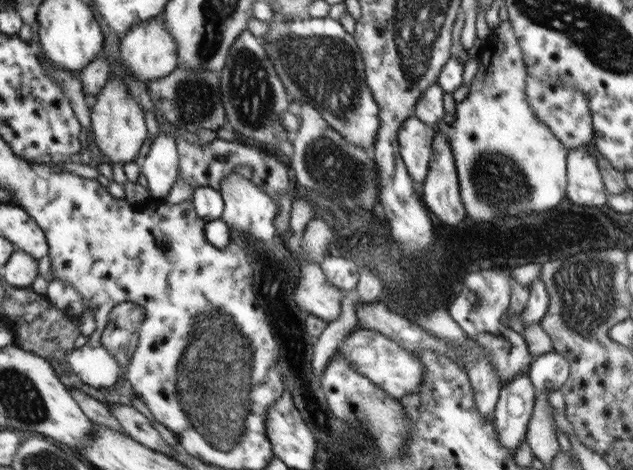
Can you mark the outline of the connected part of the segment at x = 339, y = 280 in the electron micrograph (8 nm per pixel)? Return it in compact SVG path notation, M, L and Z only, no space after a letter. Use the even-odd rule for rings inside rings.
M328 255L319 264L325 277L338 288L347 292L357 287L360 267L356 262L343 257Z

